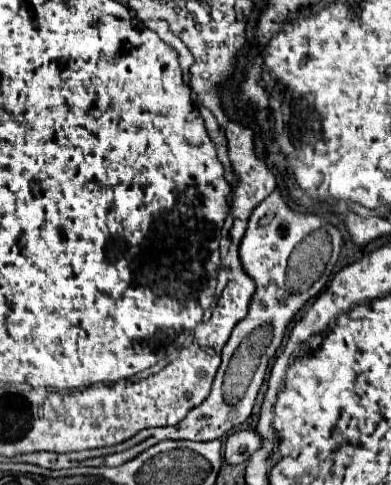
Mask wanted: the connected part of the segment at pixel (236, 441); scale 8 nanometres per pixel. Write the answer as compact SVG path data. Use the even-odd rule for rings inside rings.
M255 428L237 430L227 438L225 444L225 460L231 464L247 462L253 452L257 452L263 446L263 438Z

